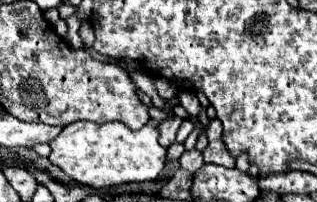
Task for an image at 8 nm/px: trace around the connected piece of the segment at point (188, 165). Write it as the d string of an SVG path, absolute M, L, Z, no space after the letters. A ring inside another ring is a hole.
M196 149L194 151L184 151L182 157L180 157L180 167L186 169L186 171L190 171L190 173L196 173L202 165L204 165L202 153L196 151Z

